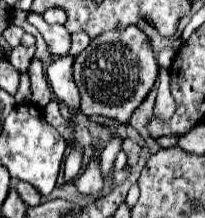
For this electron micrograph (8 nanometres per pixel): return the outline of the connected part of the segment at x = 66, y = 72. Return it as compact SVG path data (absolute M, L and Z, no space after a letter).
M65 57L63 61L53 61L47 67L47 79L49 85L55 93L55 97L63 103L67 103L67 107L75 113L79 109L79 91L77 85L73 81L73 59L75 57Z

